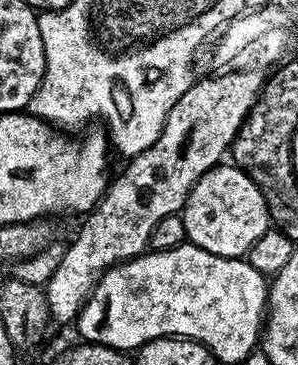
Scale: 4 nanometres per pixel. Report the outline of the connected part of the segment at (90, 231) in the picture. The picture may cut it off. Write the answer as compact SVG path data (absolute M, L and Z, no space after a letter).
M229 68L226 74L217 74L214 78L205 78L202 80L194 81L192 86L187 88L187 92L183 92L183 96L179 96L179 100L175 104L175 108L171 108L171 112L165 121L163 132L159 136L159 140L155 140L155 144L151 144L151 148L147 148L143 152L132 155L128 159L129 162L125 166L125 171L121 175L114 177L109 186L106 187L105 194L97 201L96 206L84 215L81 227L77 230L77 235L73 238L73 243L65 250L65 255L57 262L57 267L53 270L53 275L49 278L49 283L44 283L43 289L47 296L47 304L49 305L49 316L54 323L69 322L72 323L80 314L82 308L85 306L86 300L91 296L91 292L95 288L95 284L100 278L105 275L105 272L113 266L117 266L121 262L126 262L129 258L135 258L138 254L144 254L149 250L149 241L151 240L151 232L155 232L155 224L159 224L159 220L163 220L163 216L171 216L172 214L180 214L185 208L185 201L191 192L191 188L201 179L207 171L212 170L214 166L222 161L221 158L230 153L231 147L237 141L237 133L242 130L245 125L246 118L249 117L251 108L256 104L258 98L261 97L261 87L263 85L263 74L257 70L233 70L237 68Z

